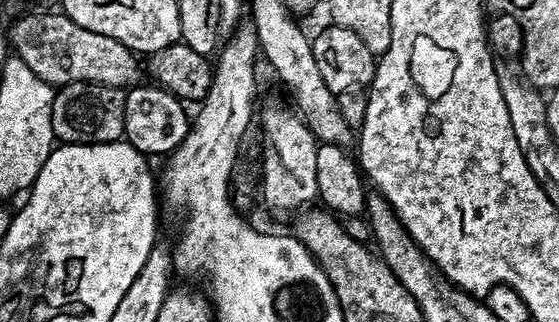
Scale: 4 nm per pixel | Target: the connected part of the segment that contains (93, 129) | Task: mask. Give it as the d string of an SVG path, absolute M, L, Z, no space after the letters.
M64 83L56 90L51 106L53 133L64 143L118 143L124 138L125 97L122 87L100 83Z

